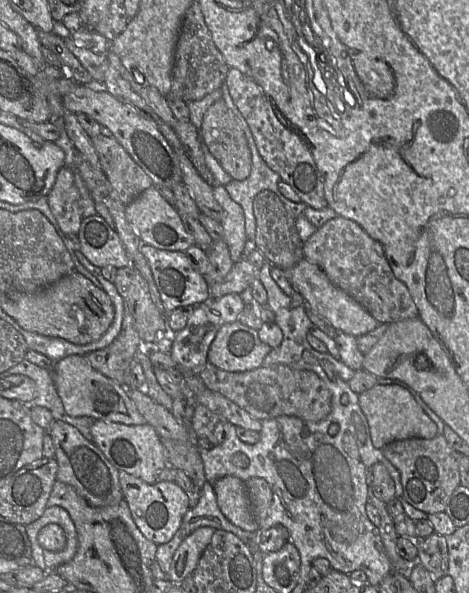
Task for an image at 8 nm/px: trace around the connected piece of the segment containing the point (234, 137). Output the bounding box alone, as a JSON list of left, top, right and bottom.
[201,98,252,180]

